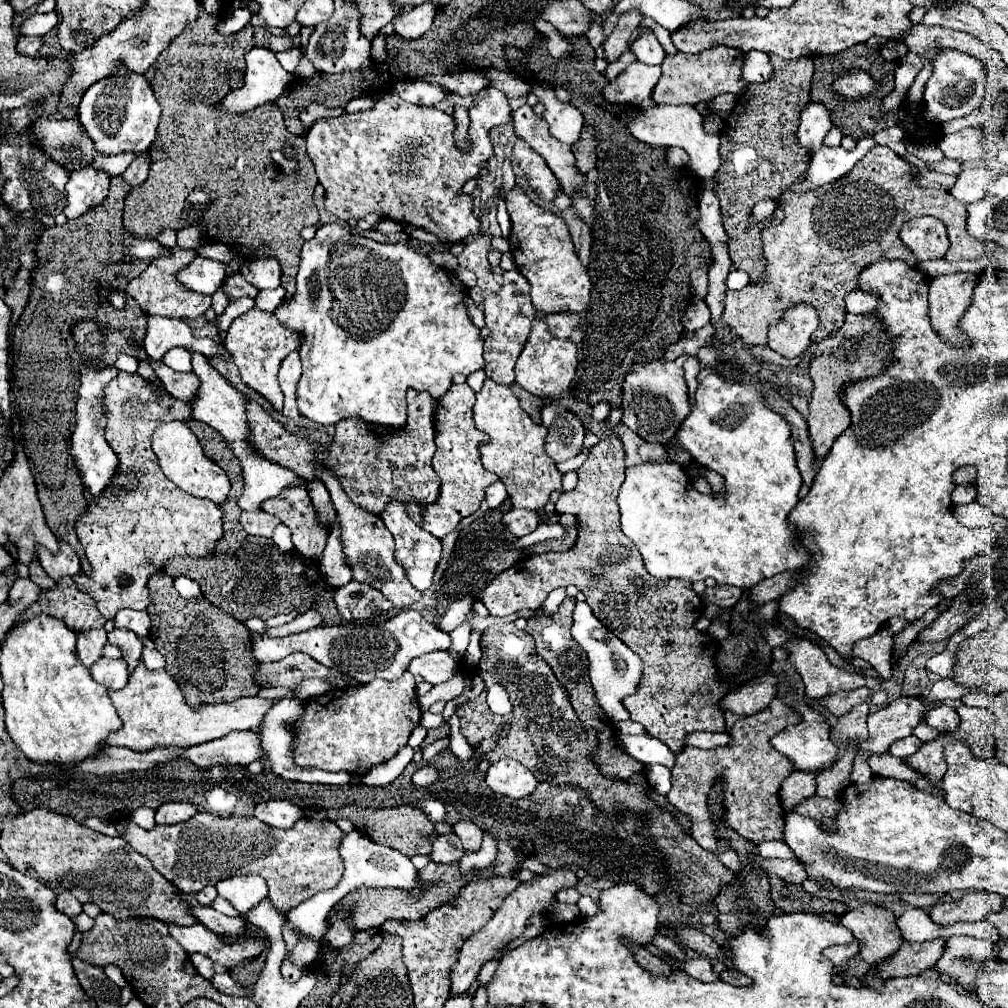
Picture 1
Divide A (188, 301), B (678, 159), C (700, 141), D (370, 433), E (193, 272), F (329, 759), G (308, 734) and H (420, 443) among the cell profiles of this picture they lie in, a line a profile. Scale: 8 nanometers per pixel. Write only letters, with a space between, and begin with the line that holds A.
A
B
C
D H
E
F G

